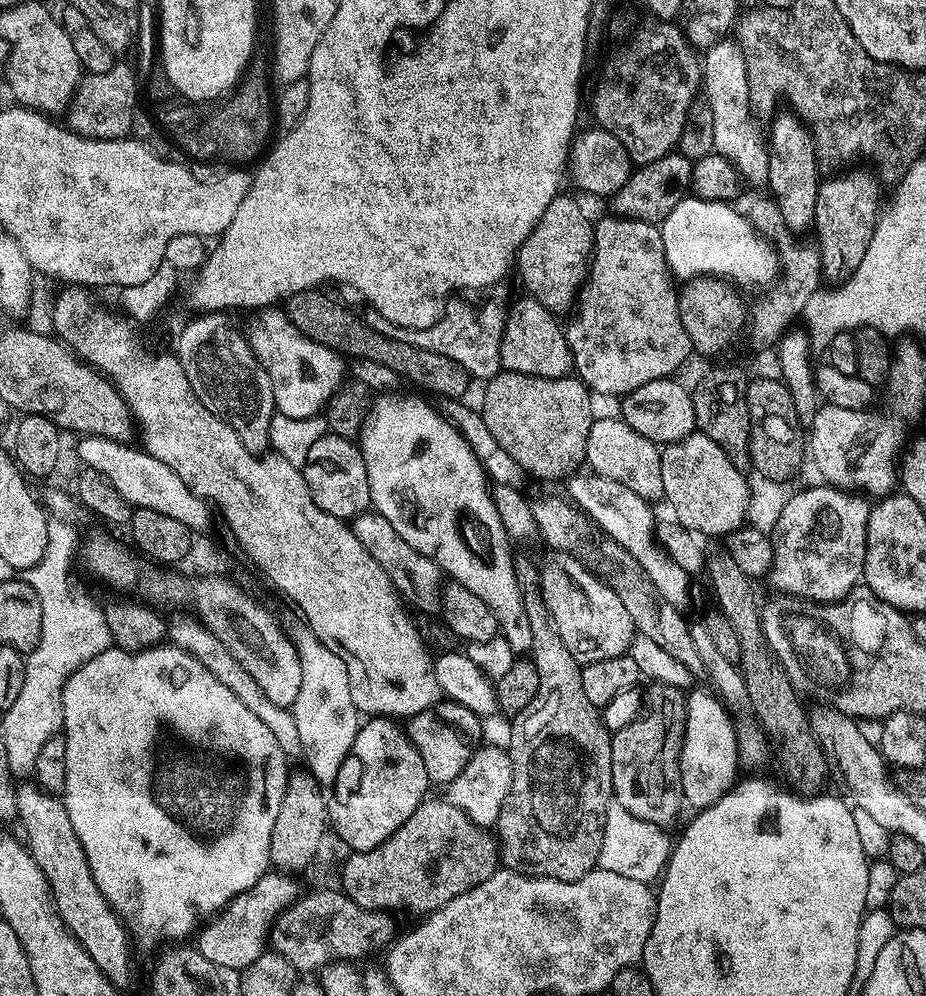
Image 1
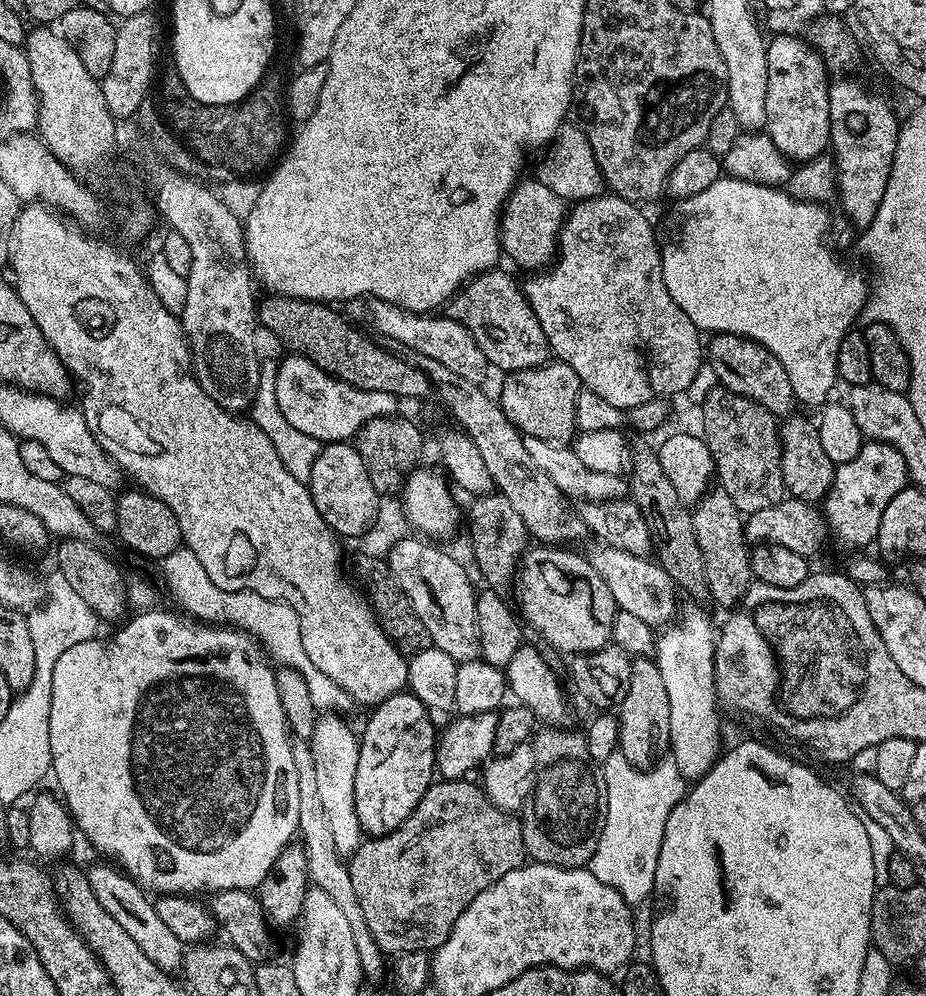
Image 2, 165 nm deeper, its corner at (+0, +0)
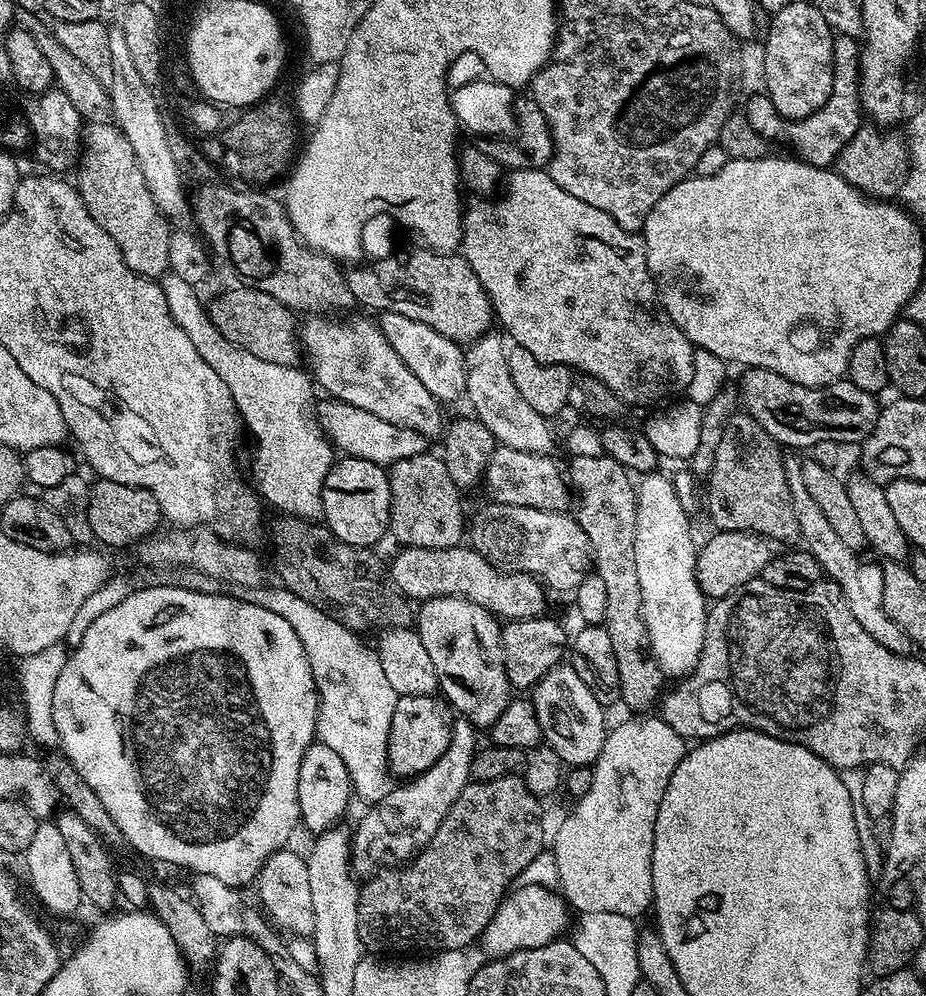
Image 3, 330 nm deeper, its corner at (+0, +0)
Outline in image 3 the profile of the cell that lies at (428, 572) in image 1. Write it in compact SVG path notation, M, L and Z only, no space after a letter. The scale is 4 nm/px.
M435 596L423 601L419 608L414 616L414 631L422 638L422 646L426 646L430 662L434 662L440 684L448 684L448 689L442 692L443 699L447 700L463 719L475 724L477 729L491 729L492 724L498 722L502 710L506 710L510 699L510 685L506 678L504 651L500 641L501 625L497 617L482 606L470 602L465 596Z

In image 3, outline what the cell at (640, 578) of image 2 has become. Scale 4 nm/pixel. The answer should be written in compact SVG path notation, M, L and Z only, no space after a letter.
M495 502L485 505L477 510L473 520L471 517L466 536L470 547L500 571L525 572L535 576L541 585L564 592L573 587L572 572L584 574L593 567L592 547L575 515Z

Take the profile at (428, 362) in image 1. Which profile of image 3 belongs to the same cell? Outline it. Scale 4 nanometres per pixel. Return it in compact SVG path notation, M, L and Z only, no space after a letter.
M255 286L240 287L244 288L232 288L214 297L212 305L207 305L207 314L212 319L212 325L219 330L221 340L254 354L254 358L262 358L262 362L278 362L278 366L299 365L302 345L297 313Z

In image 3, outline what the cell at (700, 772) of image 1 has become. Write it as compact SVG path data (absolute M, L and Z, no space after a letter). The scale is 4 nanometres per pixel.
M657 470L649 471L636 484L636 529L634 530L634 563L638 566L638 587L642 589L642 616L646 618L646 630L650 630L650 646L652 647L652 657L658 662L661 672L668 678L684 678L694 670L698 658L704 649L704 639L706 638L706 626L708 625L708 613L710 611L709 601L696 581L696 553L698 551L697 541L692 541L692 524L688 521L690 512L683 508L671 479L665 477Z

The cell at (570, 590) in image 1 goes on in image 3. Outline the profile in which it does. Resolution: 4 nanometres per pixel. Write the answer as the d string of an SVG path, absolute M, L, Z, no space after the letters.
M404 546L399 550L401 552L392 560L392 568L390 566L390 581L409 601L423 602L435 596L465 596L470 602L482 606L493 616L505 621L529 620L535 616L545 615L545 589L535 576L528 576L525 572L502 572L470 546Z

